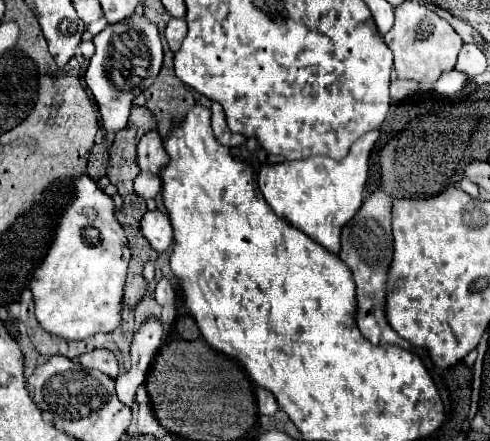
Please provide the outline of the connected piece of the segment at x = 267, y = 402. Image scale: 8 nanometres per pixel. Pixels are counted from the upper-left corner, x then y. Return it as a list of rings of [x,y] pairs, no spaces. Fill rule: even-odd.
[[[257,387],[257,405],[259,405],[261,415],[273,415],[279,409],[273,393],[263,387]]]

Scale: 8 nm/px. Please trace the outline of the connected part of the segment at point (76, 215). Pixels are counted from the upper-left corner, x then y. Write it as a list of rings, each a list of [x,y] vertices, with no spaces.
[[[87,173],[73,183],[73,199],[55,219],[55,235],[41,265],[35,269],[29,289],[35,301],[39,325],[65,339],[85,339],[95,333],[111,333],[121,323],[123,283],[131,259],[127,237],[115,219],[115,205]]]

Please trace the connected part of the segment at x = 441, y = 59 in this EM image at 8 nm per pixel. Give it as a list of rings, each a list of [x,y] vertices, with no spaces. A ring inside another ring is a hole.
[[[405,1],[395,7],[395,25],[391,31],[383,35],[387,47],[393,51],[395,57],[395,71],[403,79],[415,79],[419,83],[435,83],[443,71],[455,67],[457,53],[463,45],[457,31],[433,13],[429,7],[417,1]]]

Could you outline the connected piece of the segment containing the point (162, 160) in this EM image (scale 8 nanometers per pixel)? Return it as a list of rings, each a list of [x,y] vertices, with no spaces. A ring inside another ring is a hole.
[[[149,131],[141,137],[137,145],[137,165],[141,171],[151,171],[159,175],[163,165],[167,165],[169,155],[163,149],[163,139],[159,137],[157,131]]]

